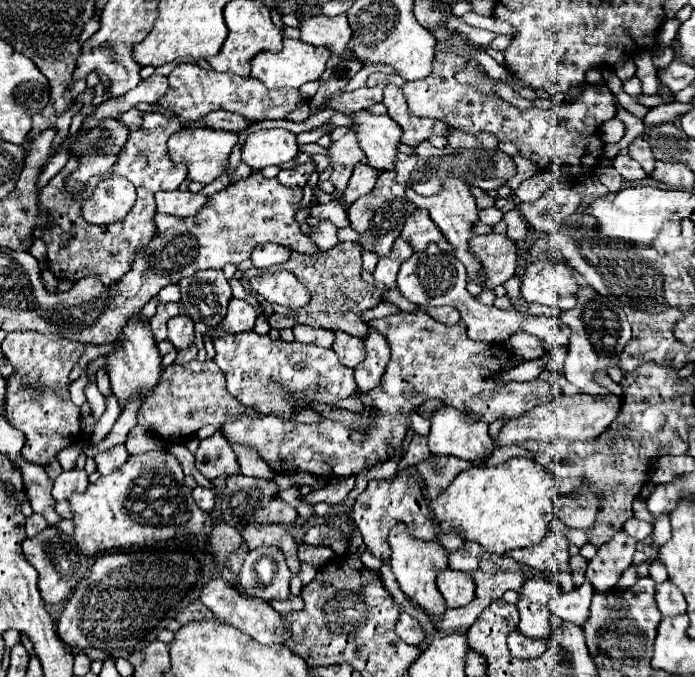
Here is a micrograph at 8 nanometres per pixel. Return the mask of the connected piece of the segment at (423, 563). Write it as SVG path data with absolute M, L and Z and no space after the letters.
M394 527L388 541L392 547L390 567L392 567L392 573L394 573L400 589L408 595L408 599L412 603L416 603L424 611L428 611L428 615L436 615L436 617L442 615L446 611L446 603L436 587L436 575L448 567L448 551L436 541L416 543L416 539L408 539L408 533L404 533L404 527Z

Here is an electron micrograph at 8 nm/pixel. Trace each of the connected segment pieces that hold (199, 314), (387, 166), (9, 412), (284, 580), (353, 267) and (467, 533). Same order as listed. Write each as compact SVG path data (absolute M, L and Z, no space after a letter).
M206 269L180 281L182 305L194 323L216 327L232 299L232 289L222 271Z
M354 111L354 113L350 113L350 117L354 121L350 125L350 129L356 133L358 145L366 155L366 163L370 167L374 167L374 169L390 171L392 163L394 163L394 159L398 155L396 145L400 143L400 127L398 127L398 123L392 121L388 115L374 115L370 111Z
M8 333L2 351L4 357L14 365L14 375L8 379L8 399L4 403L4 417L12 427L24 431L24 459L30 463L46 465L64 447L76 443L80 435L80 407L70 401L68 375L82 355L82 343L60 339L60 335L42 333Z
M260 547L248 551L240 569L240 587L262 601L284 601L290 597L290 569L280 549Z
M338 243L336 247L320 255L290 253L288 261L280 263L278 267L294 273L302 281L302 285L310 291L310 303L300 311L292 311L262 301L266 319L274 329L296 327L296 323L300 323L300 325L324 327L332 331L348 331L350 335L356 337L366 335L368 325L360 321L360 313L364 309L376 307L382 301L382 291L362 279L362 251L356 247L356 243Z
M514 457L496 467L480 467L472 465L448 485L436 499L430 501L430 511L434 521L438 523L442 533L458 531L466 543L478 543L484 551L504 555L506 551L532 547L532 543L540 543L544 535L550 531L550 521L554 519L552 501L556 497L556 483L552 475L528 457Z

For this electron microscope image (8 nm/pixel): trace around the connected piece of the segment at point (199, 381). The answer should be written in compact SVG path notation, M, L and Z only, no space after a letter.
M188 361L186 365L174 363L164 369L160 383L138 411L138 425L146 433L156 435L166 443L184 443L204 425L214 425L218 431L222 431L222 427L232 423L240 413L258 417L258 411L240 405L226 391L224 373L214 361Z

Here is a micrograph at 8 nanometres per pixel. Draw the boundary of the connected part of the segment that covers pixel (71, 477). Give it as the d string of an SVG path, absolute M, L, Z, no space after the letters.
M80 469L62 471L58 475L58 479L54 481L52 497L56 501L62 501L62 499L68 499L72 493L84 493L86 487L88 487L88 475L86 475L86 471L80 471Z

